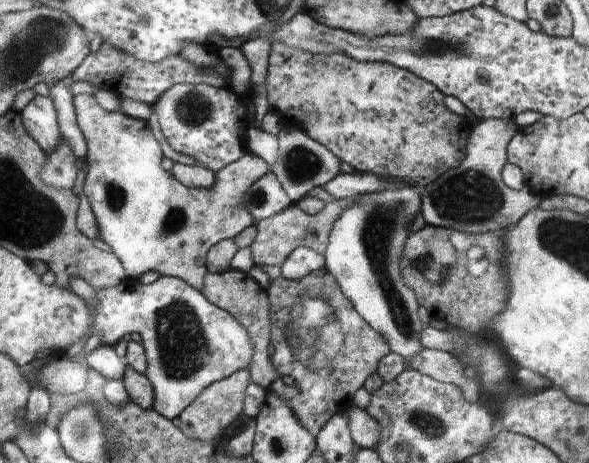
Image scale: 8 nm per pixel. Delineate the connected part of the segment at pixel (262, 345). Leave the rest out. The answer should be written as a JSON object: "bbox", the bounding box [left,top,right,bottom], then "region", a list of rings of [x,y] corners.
{"bbox":[205,269,279,391],"region":[[[230,269],[221,274],[207,274],[205,278],[205,296],[217,307],[229,310],[233,318],[245,327],[249,340],[253,343],[252,362],[247,366],[249,380],[253,384],[259,384],[267,391],[279,378],[279,372],[273,367],[271,358],[271,315],[269,314],[269,299],[267,292],[261,288],[247,272]]]}

